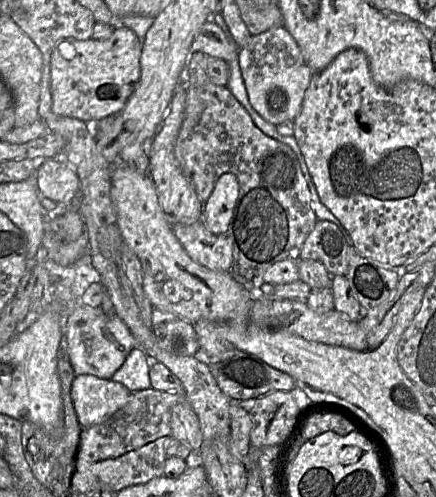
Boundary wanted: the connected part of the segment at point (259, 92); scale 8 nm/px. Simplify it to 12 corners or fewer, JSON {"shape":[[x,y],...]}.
{"shape":[[289,32],[251,35],[237,58],[249,102],[295,120],[313,72]]}

